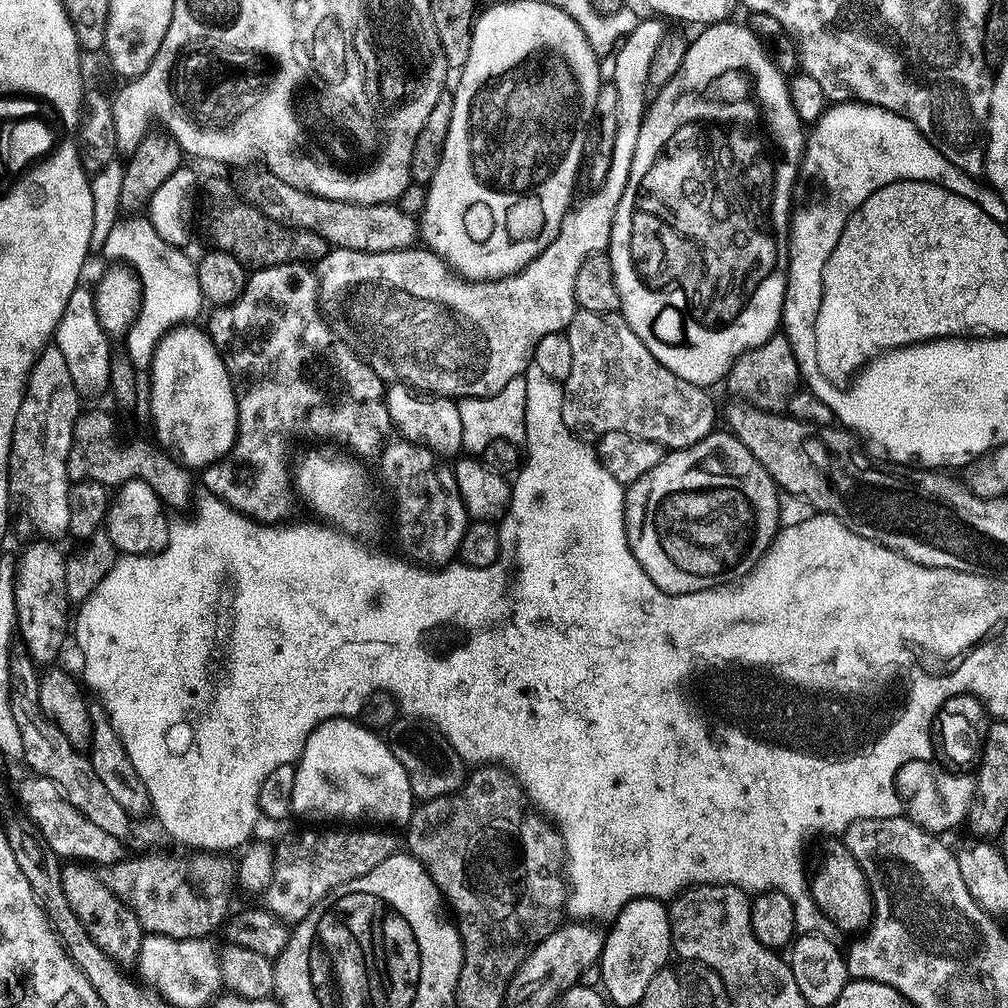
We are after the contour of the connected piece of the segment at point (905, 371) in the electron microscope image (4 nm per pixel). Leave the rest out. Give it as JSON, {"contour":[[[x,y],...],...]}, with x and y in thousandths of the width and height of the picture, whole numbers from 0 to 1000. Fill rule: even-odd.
{"contour":[[[829,101],[822,111],[813,115],[810,128],[803,130],[798,144],[798,153],[792,166],[795,180],[803,179],[806,184],[798,190],[798,199],[784,214],[784,265],[782,283],[778,293],[778,313],[776,329],[786,340],[790,358],[794,364],[797,380],[803,389],[807,389],[815,399],[822,403],[824,412],[838,426],[852,431],[858,438],[866,437],[871,443],[877,444],[876,451],[882,457],[891,460],[910,461],[918,465],[947,466],[955,465],[975,449],[972,446],[972,396],[973,385],[978,380],[976,375],[977,358],[956,357],[949,355],[940,365],[929,365],[924,355],[917,357],[883,357],[873,355],[875,365],[875,397],[838,397],[839,391],[831,387],[819,371],[815,371],[815,363],[812,363],[812,339],[809,335],[809,323],[812,319],[812,304],[815,300],[815,268],[819,264],[819,256],[827,252],[827,244],[831,244],[831,236],[835,236],[835,228],[839,228],[839,220],[875,185],[883,185],[883,181],[892,179],[910,179],[923,181],[942,188],[946,192],[954,192],[969,200],[985,197],[983,186],[977,185],[969,176],[960,175],[950,165],[946,165],[932,151],[923,139],[897,115],[872,107],[866,103],[852,101]],[[913,369],[933,369],[933,373],[913,373]],[[917,377],[925,381],[925,393],[909,393],[909,381],[917,385]]]}

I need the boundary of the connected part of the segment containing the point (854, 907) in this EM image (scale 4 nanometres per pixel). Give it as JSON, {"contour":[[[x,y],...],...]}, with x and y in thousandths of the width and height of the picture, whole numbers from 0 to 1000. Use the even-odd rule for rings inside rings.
{"contour":[[[825,831],[810,866],[804,869],[806,896],[819,911],[823,911],[826,922],[853,927],[865,916],[865,884],[861,881],[861,872],[855,867],[847,847],[832,832]]]}

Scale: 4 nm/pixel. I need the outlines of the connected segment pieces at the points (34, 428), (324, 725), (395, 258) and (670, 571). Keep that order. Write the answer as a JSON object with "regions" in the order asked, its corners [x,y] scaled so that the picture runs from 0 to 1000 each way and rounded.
{"regions":[[[[49,343],[40,349],[32,370],[28,373],[28,382],[24,384],[22,403],[18,403],[18,415],[14,419],[14,431],[8,455],[8,510],[10,524],[15,528],[36,528],[32,530],[52,530],[48,528],[67,528],[69,518],[69,502],[67,486],[69,477],[65,458],[71,441],[71,432],[75,417],[81,412],[81,394],[73,383],[73,375],[69,375],[69,367],[65,363],[65,355],[62,355],[62,347]]],[[[352,713],[319,716],[308,728],[293,762],[289,805],[294,810],[368,815],[373,819],[401,819],[409,811],[411,791],[399,756],[385,743],[384,733]]],[[[603,177],[596,181],[595,188],[592,188],[588,194],[583,194],[579,199],[572,201],[570,204],[564,206],[563,211],[558,216],[558,224],[554,228],[554,232],[550,236],[550,240],[546,240],[546,244],[542,244],[542,248],[538,248],[538,252],[534,252],[534,256],[527,258],[521,266],[513,270],[511,274],[499,274],[497,278],[461,278],[459,274],[448,269],[432,250],[426,248],[421,244],[410,244],[407,246],[401,246],[398,250],[360,250],[359,248],[347,248],[346,246],[329,246],[328,248],[322,249],[321,255],[315,259],[313,263],[312,269],[313,272],[313,277],[315,279],[315,301],[317,304],[317,309],[323,314],[328,326],[333,330],[336,336],[340,337],[341,340],[347,342],[350,347],[357,353],[357,356],[361,360],[367,363],[367,367],[371,367],[371,371],[375,371],[378,377],[384,379],[385,381],[403,381],[406,385],[412,385],[414,389],[418,391],[428,391],[430,393],[447,394],[447,395],[459,395],[462,393],[489,393],[494,391],[502,384],[502,382],[507,381],[509,377],[515,377],[519,374],[520,370],[524,368],[524,362],[529,360],[530,354],[528,353],[532,349],[532,344],[539,339],[543,333],[548,333],[551,329],[559,330],[563,324],[563,320],[569,315],[569,312],[573,309],[573,303],[571,299],[570,292],[570,277],[573,276],[573,270],[575,269],[577,262],[581,260],[583,254],[589,253],[591,251],[598,251],[602,247],[605,236],[607,235],[607,225],[609,224],[609,212],[611,211],[611,199],[613,197],[613,181],[611,183],[610,179]]],[[[688,440],[684,444],[672,444],[664,447],[661,455],[653,458],[649,466],[641,466],[641,470],[637,470],[633,478],[622,481],[619,489],[619,521],[623,527],[623,541],[627,543],[629,554],[633,554],[637,565],[645,569],[645,573],[658,587],[670,591],[684,591],[689,587],[701,587],[715,581],[722,581],[737,575],[750,563],[751,558],[758,553],[760,546],[766,541],[766,535],[774,527],[776,515],[774,516],[773,491],[775,492],[775,489],[772,487],[771,480],[748,450],[738,452],[738,448],[698,448],[698,444],[689,444]]]]}

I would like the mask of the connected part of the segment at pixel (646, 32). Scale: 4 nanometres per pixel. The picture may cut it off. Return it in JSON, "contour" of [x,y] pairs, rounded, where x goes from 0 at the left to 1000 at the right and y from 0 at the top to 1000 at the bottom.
{"contour":[[[636,19],[635,25],[624,36],[619,37],[609,53],[609,59],[606,61],[608,63],[605,82],[609,85],[609,89],[613,89],[613,105],[610,109],[609,149],[607,151],[610,156],[625,157],[629,153],[629,145],[633,141],[633,129],[637,129],[641,110],[641,81],[645,73],[645,62],[649,62],[653,50],[660,43],[659,27],[661,27],[661,24],[658,19]]]}

